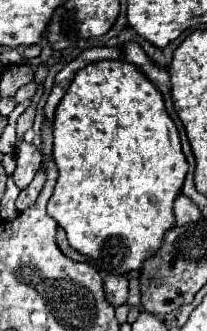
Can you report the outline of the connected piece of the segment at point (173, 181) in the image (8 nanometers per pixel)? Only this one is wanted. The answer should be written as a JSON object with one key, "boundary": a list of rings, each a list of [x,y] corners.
{"boundary":[[[123,59],[91,63],[75,75],[69,91],[61,99],[53,123],[53,137],[59,179],[47,213],[65,229],[69,245],[89,257],[103,275],[141,271],[143,261],[161,249],[165,231],[175,227],[173,201],[181,193],[187,175],[187,159],[181,151],[179,133],[165,111],[161,91],[133,63]]]}

